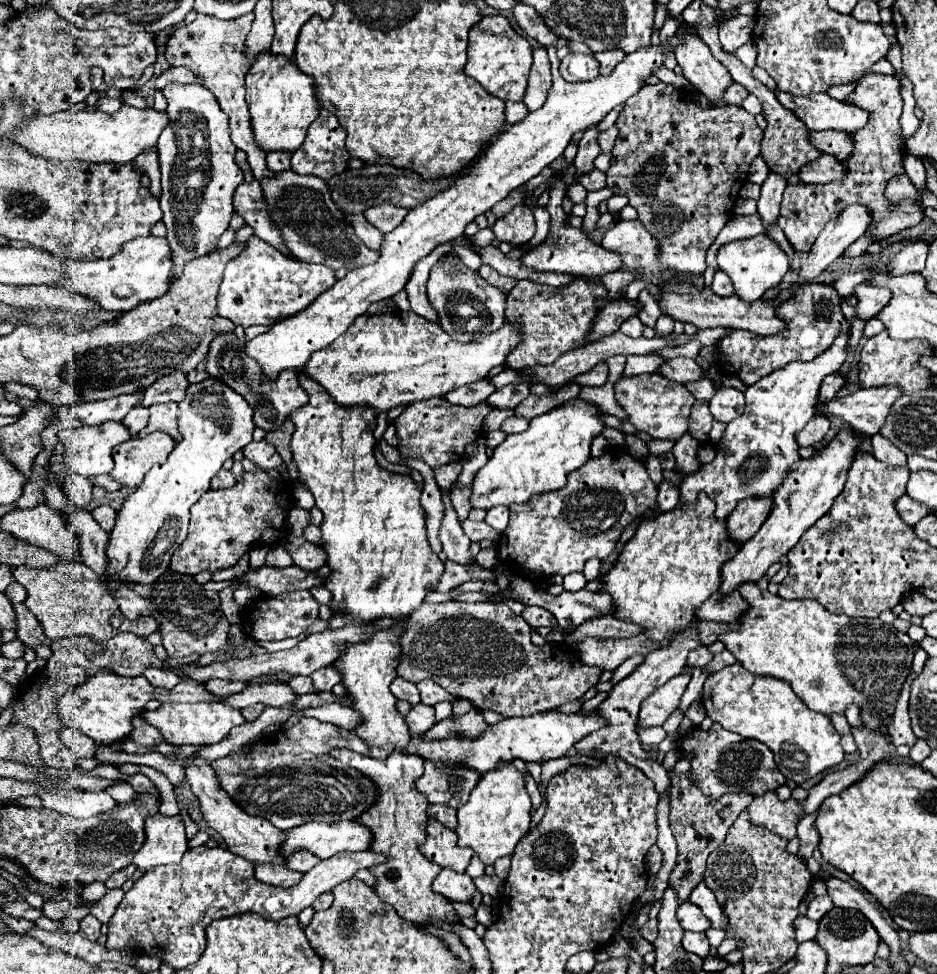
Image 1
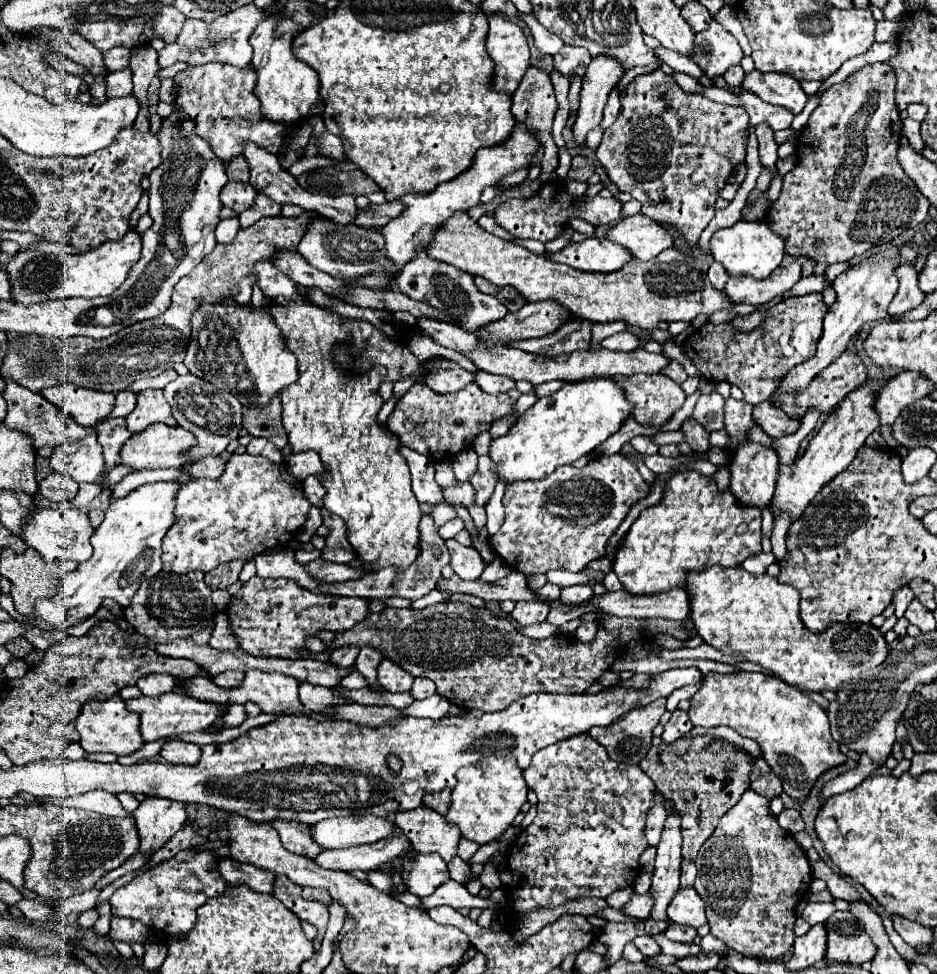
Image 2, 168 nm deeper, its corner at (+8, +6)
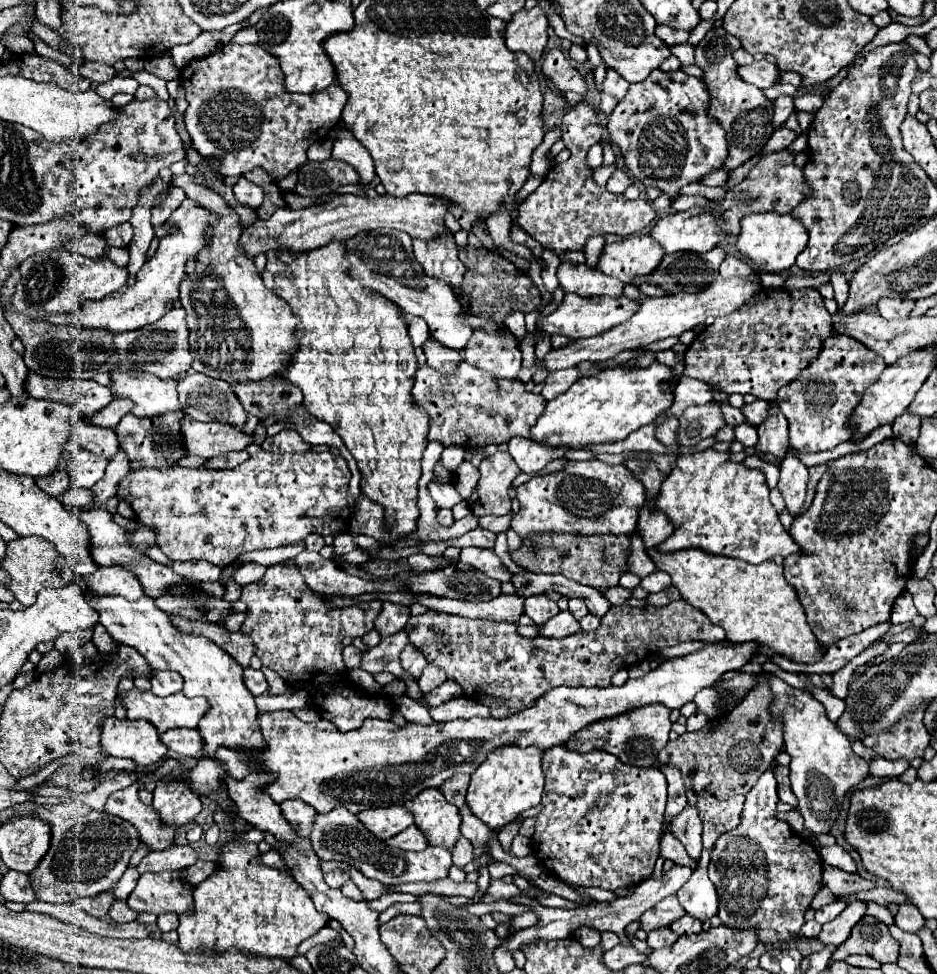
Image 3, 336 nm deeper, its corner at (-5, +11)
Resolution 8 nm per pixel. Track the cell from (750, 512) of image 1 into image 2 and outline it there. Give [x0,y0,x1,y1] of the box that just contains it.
[731,442,779,510]

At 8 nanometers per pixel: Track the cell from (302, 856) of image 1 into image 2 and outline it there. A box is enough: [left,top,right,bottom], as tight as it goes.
[269,818,323,858]

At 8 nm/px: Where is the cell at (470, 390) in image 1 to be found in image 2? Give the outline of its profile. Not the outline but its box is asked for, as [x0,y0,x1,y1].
[425,360,473,394]

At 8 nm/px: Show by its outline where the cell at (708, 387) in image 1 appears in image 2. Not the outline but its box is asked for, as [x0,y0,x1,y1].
[661,360,687,384]

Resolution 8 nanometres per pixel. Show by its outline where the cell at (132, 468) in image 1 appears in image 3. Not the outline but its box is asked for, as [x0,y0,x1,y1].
[182,419,254,459]

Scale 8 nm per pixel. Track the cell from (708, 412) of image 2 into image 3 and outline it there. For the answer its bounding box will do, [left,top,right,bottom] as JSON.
[678,401,726,445]

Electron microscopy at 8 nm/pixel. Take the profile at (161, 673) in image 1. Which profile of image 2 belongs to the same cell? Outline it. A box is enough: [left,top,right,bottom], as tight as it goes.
[137,674,175,696]

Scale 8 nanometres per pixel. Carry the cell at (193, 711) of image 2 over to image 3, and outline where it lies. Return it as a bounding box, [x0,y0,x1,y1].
[122,689,208,733]

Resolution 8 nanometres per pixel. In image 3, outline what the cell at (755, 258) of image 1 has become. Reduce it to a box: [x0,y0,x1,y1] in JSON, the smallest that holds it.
[736,213,808,273]

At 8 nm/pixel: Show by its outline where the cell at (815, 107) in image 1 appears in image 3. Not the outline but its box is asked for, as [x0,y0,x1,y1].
[738,59,780,89]

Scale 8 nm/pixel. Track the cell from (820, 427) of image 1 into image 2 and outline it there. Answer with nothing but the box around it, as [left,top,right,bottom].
[753,402,801,438]

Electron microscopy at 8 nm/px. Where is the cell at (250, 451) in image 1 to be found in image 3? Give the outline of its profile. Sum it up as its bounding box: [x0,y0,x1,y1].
[262,429,310,453]

